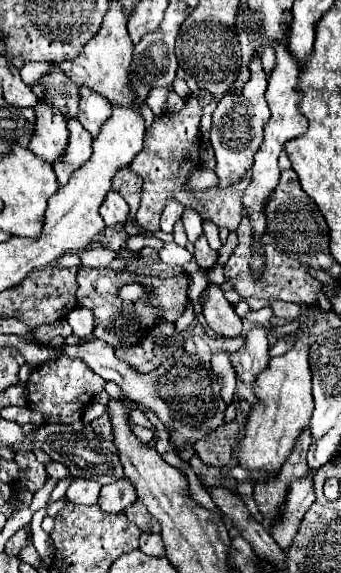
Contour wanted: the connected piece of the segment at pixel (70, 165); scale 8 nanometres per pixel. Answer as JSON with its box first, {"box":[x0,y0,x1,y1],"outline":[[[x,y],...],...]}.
{"box":[53,118,93,186],"outline":[[[65,118],[67,120],[67,130],[69,130],[69,144],[67,150],[63,152],[63,158],[53,164],[53,170],[57,174],[59,186],[63,186],[71,174],[91,158],[91,140],[93,136],[81,126],[77,118]]]}

